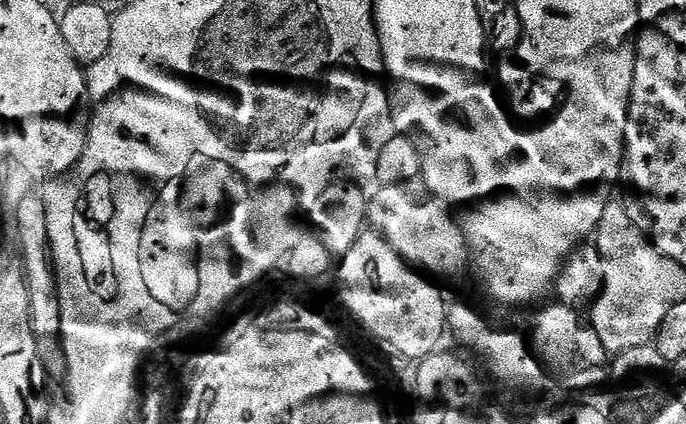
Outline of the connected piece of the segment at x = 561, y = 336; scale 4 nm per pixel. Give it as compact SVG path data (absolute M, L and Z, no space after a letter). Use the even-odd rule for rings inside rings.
M552 302L549 308L544 308L537 314L536 325L532 328L532 336L530 335L531 347L541 365L551 375L553 372L554 375L560 376L558 378L559 383L568 390L596 388L603 380L607 381L610 376L610 354L602 346L602 338L598 338L598 334L592 329L591 323L585 317L583 320L580 316L583 315L577 309L567 308L565 304L559 302Z

